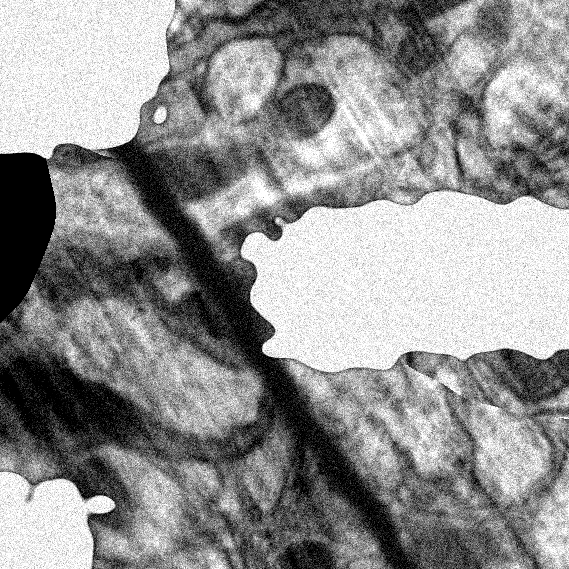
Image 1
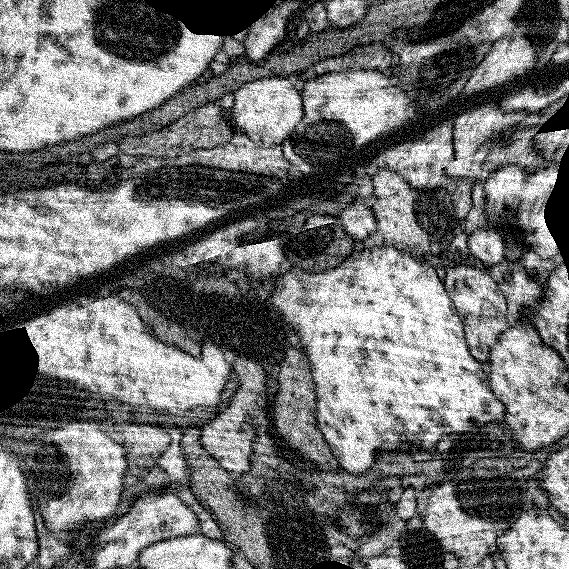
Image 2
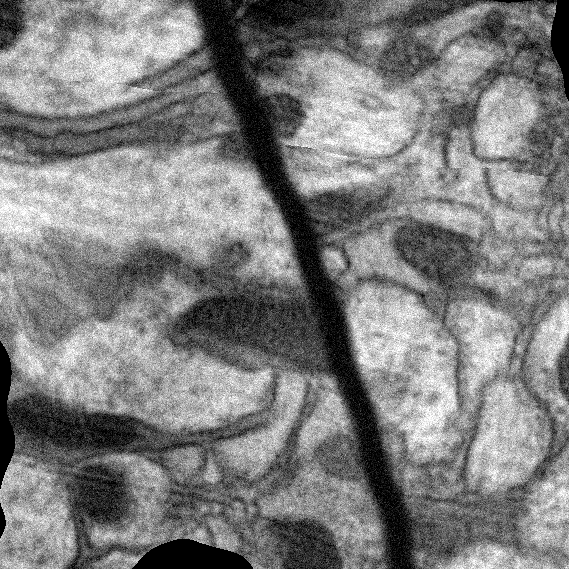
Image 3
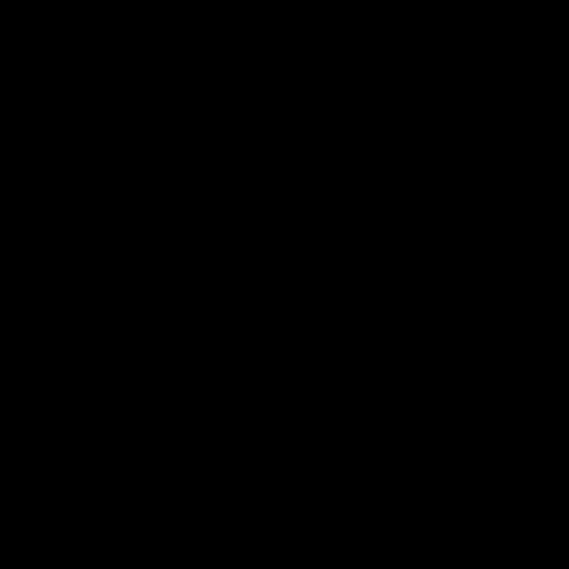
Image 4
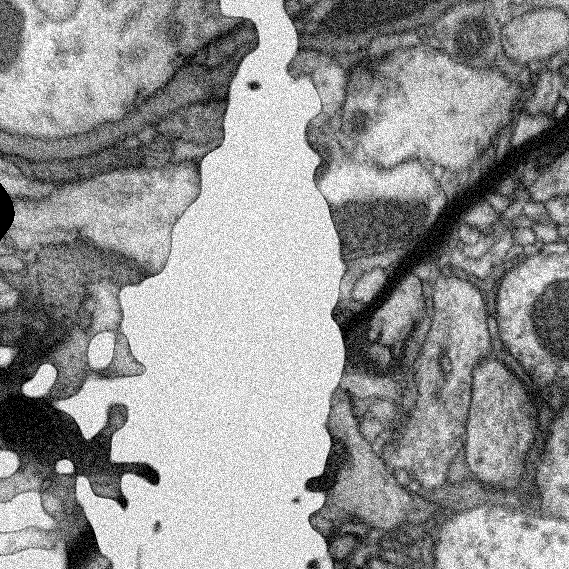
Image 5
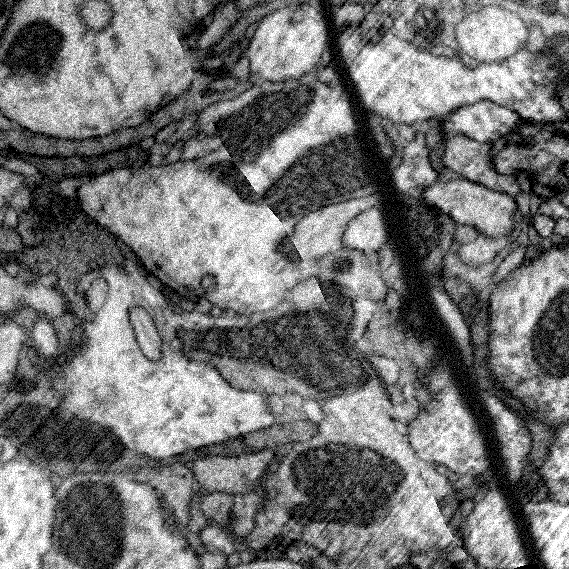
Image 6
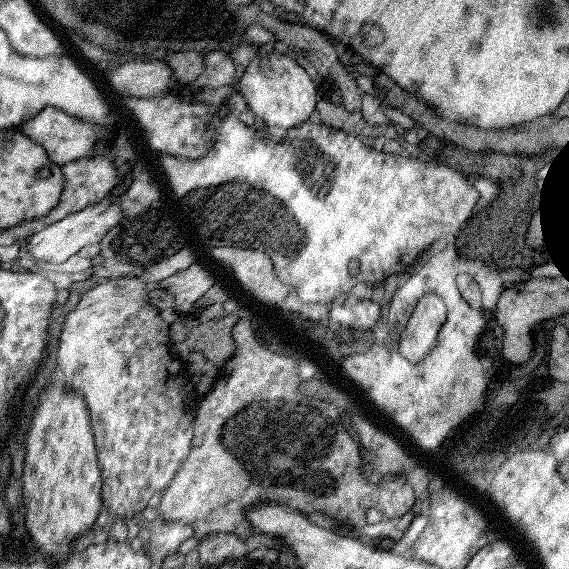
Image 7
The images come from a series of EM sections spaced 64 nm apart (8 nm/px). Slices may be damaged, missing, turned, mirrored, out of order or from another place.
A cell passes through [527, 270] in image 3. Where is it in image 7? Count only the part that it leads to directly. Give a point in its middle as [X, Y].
[7, 254]

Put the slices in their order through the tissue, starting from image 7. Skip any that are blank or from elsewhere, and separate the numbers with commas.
7, 6, 5, 3, 1, 2

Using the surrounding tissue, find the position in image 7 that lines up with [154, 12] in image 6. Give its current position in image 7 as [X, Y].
[430, 0]

